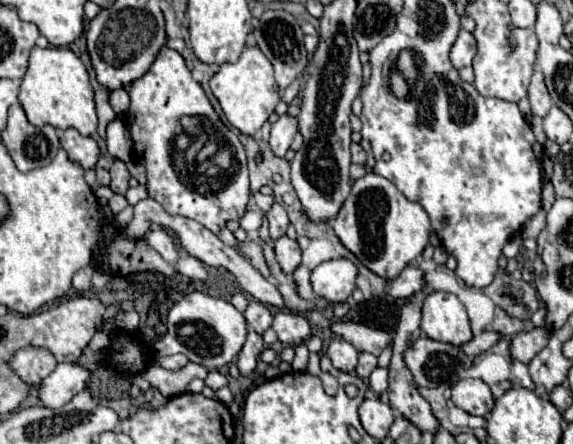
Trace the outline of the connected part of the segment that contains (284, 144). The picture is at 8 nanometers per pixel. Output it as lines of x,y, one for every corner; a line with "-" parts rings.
283,114
275,124
271,126
271,138
269,138
269,146
271,146
271,152
275,156
285,156
285,152
289,150
291,146
291,140
297,132
297,120

